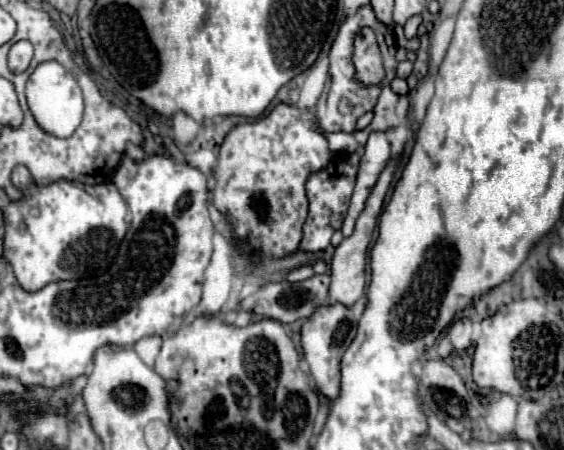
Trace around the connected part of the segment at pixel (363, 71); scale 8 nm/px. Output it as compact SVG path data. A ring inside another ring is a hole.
M363 28L357 32L353 62L355 62L357 78L365 86L379 84L383 80L385 76L383 60L381 60L381 52L379 52L379 46L377 46L377 40L371 28Z

